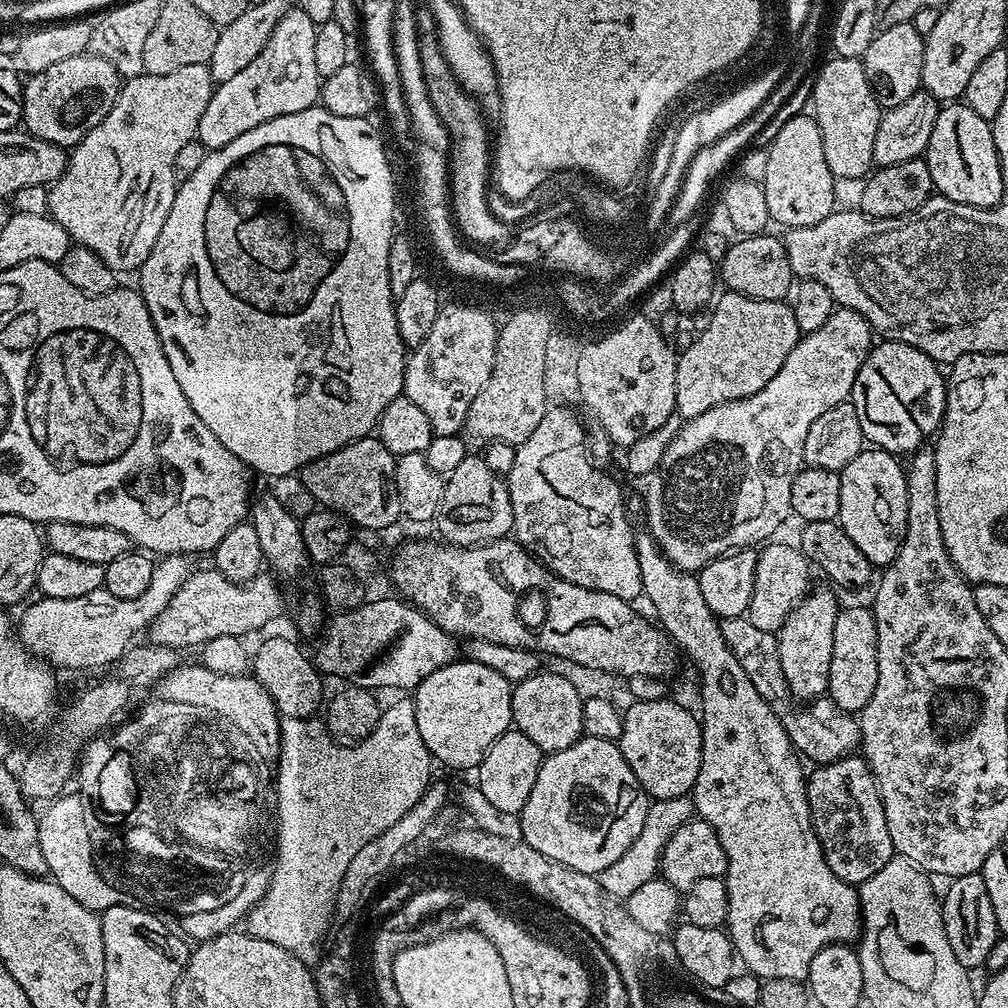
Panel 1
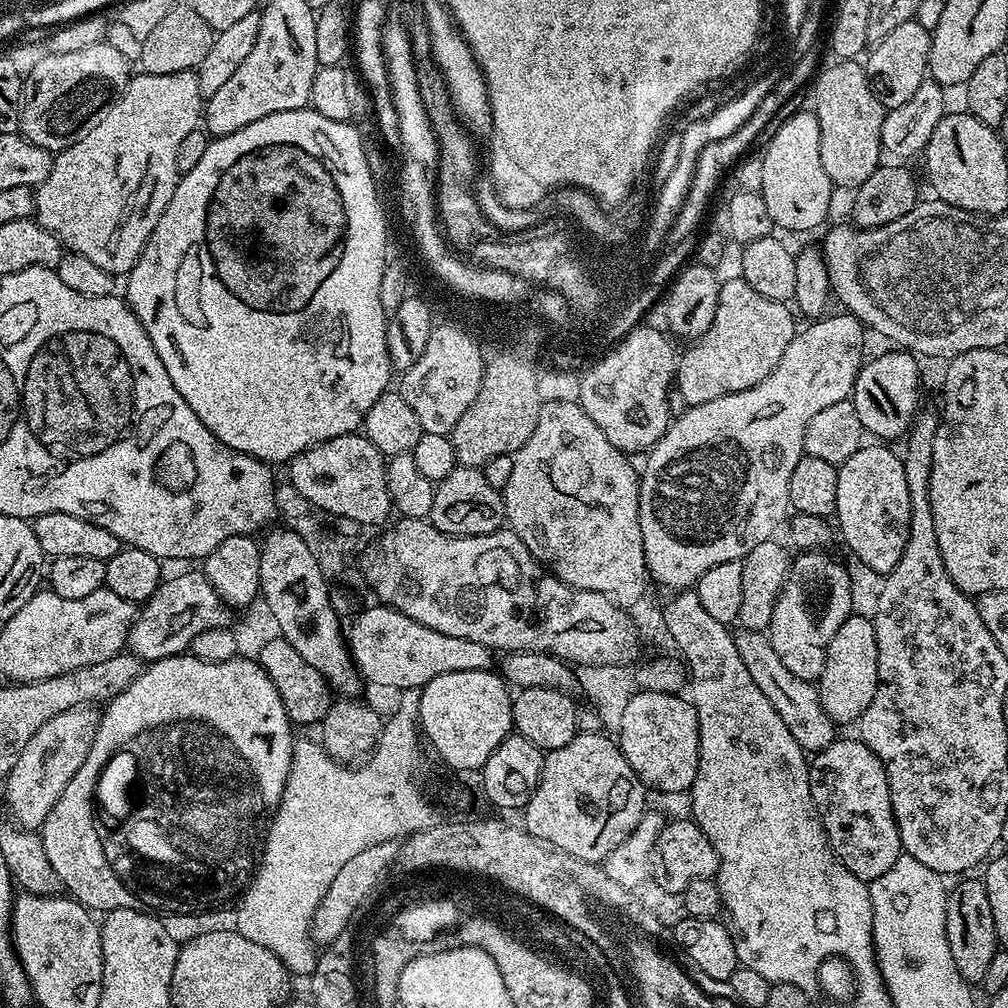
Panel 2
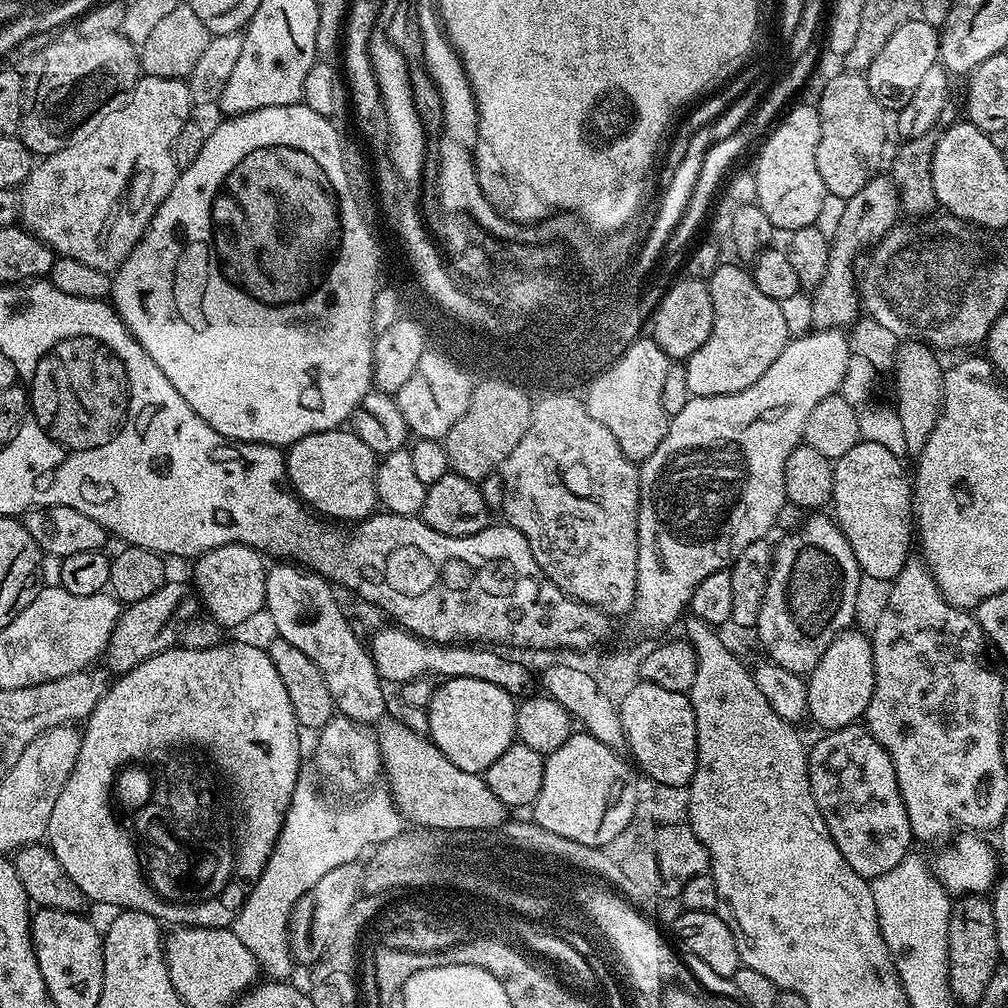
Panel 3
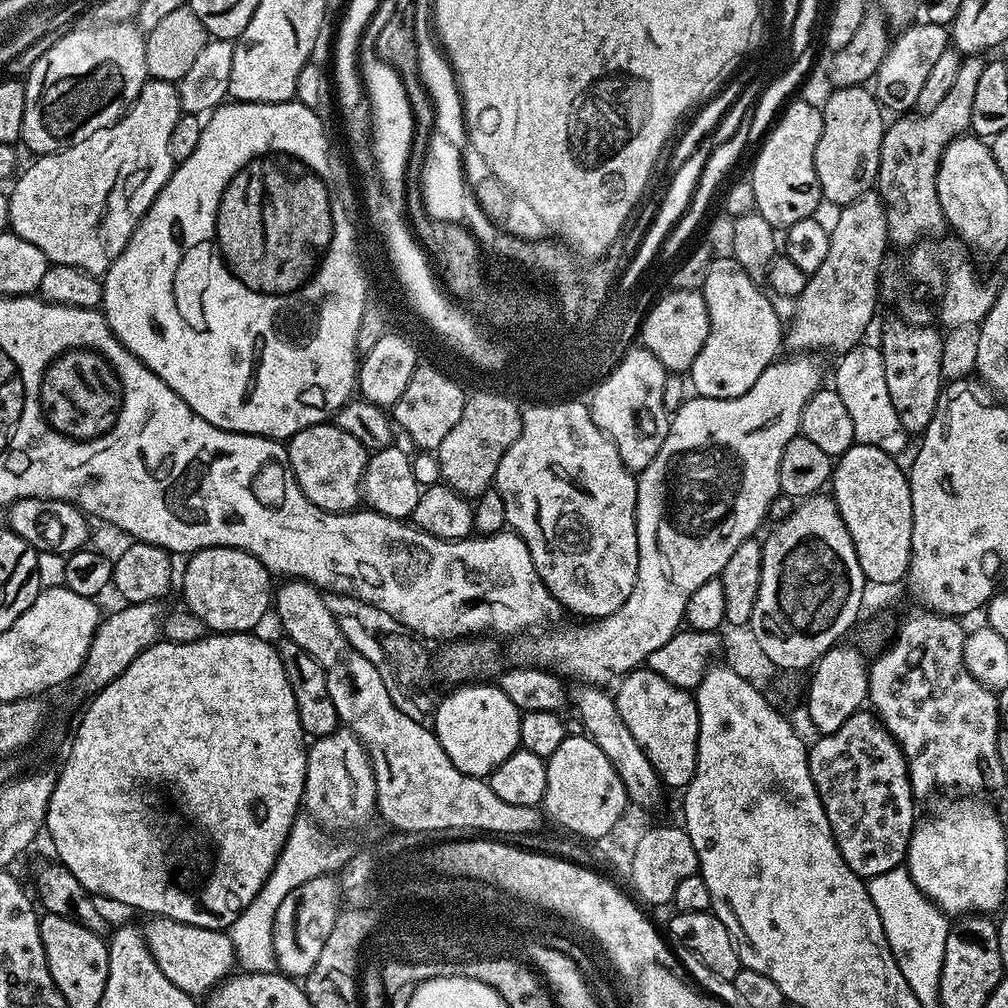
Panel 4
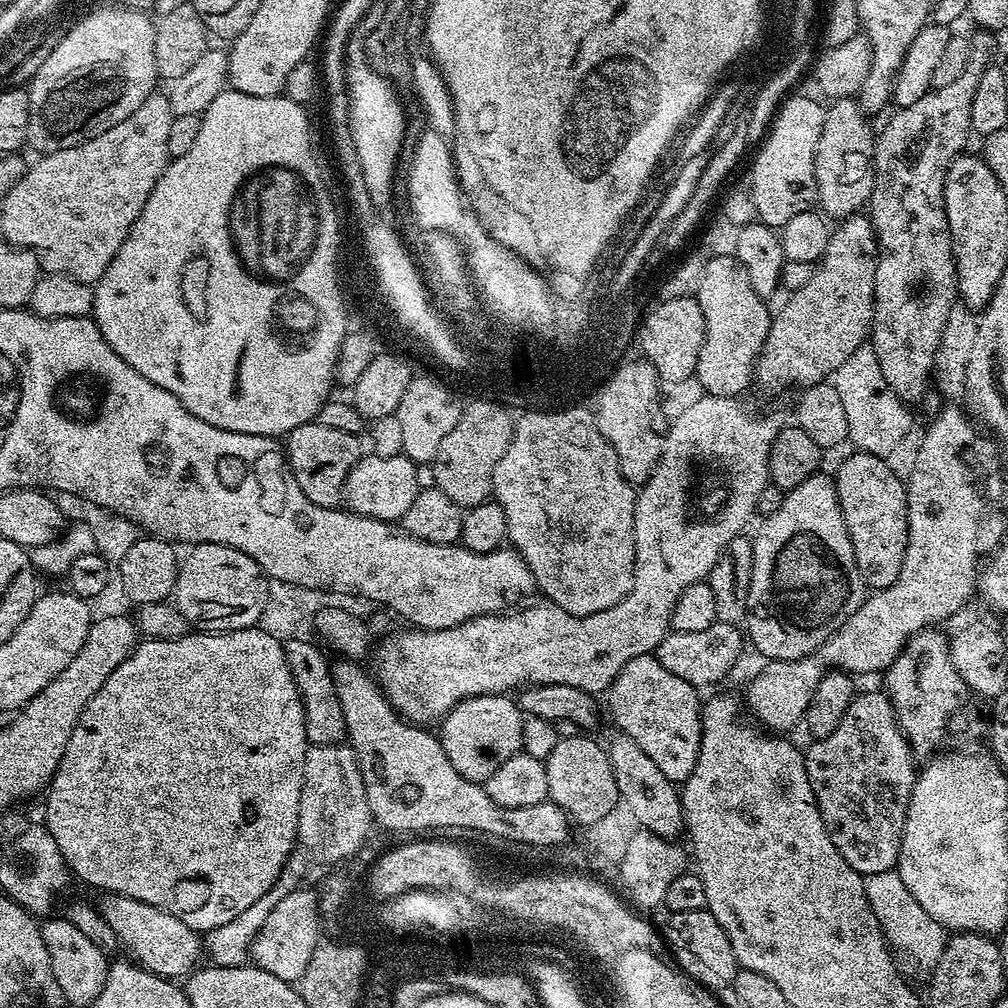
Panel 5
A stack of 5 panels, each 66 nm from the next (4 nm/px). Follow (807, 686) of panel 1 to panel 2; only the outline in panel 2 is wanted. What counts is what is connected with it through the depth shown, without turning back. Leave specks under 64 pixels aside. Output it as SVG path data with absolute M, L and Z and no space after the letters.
M804 550L800 556L791 561L788 573L788 582L782 586L778 598L774 602L774 614L770 618L766 629L770 642L774 646L778 658L782 658L782 663L786 665L786 670L803 680L813 682L819 681L824 669L824 659L826 650L838 634L838 626L847 616L853 615L852 608L852 576L848 573L848 568L844 564L839 564L829 553L824 550Z

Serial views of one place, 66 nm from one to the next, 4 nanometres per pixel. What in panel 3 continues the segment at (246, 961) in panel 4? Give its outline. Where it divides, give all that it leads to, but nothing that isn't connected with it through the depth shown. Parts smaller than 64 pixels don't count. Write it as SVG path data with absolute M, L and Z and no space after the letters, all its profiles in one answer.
M301 774L301 776L298 778L298 782L294 786L294 794L290 798L290 806L284 815L284 825L278 834L274 850L270 854L270 858L266 862L266 866L262 870L262 874L259 878L257 878L256 881L254 881L254 883L251 885L250 891L247 893L247 895L245 895L244 904L240 908L240 911L237 912L236 919L233 920L230 925L232 932L234 934L238 934L238 938L242 941L242 946L246 946L246 950L250 950L250 954L254 954L259 971L263 973L263 975L265 972L265 974L268 975L265 977L271 978L276 982L287 981L289 977L291 977L288 975L291 974L292 968L294 969L292 948L288 944L288 917L292 915L293 906L295 906L295 904L299 902L299 900L303 898L303 896L307 894L307 892L309 892L309 890L311 890L311 888L313 888L313 886L315 886L316 883L322 879L323 876L325 876L325 874L330 874L330 870L334 870L343 864L351 864L353 862L359 861L361 859L359 857L360 855L363 854L364 856L369 850L374 849L377 844L384 843L388 839L394 839L396 835L404 831L406 828L404 815L402 815L399 809L396 808L396 803L392 800L391 792L387 790L381 790L381 792L372 790L367 794L361 795L359 798L353 799L351 802L340 802L344 804L331 804L331 802L328 801L318 789L316 789L317 777L315 775L312 776L308 776L308 774Z

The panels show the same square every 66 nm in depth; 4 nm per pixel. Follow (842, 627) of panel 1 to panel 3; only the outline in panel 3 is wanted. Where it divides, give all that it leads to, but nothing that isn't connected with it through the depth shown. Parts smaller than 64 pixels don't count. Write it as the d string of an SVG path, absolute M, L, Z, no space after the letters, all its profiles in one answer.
M845 630L830 642L826 654L814 666L812 672L807 673L806 683L808 686L808 716L810 720L820 727L824 732L833 732L839 728L845 728L857 723L863 717L866 706L870 706L870 698L874 694L874 654L872 653L872 642L867 631L852 632Z

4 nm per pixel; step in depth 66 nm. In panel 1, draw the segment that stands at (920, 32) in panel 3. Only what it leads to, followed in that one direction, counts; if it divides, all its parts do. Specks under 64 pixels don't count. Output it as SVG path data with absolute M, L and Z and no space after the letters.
M912 23L889 24L881 27L866 46L862 57L866 82L879 102L887 110L906 102L915 92L921 91L922 62L924 61L924 37Z

